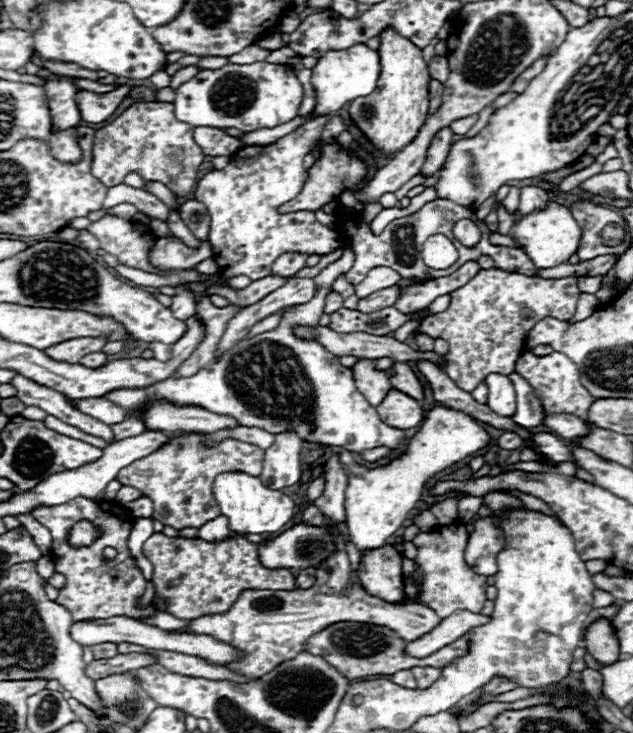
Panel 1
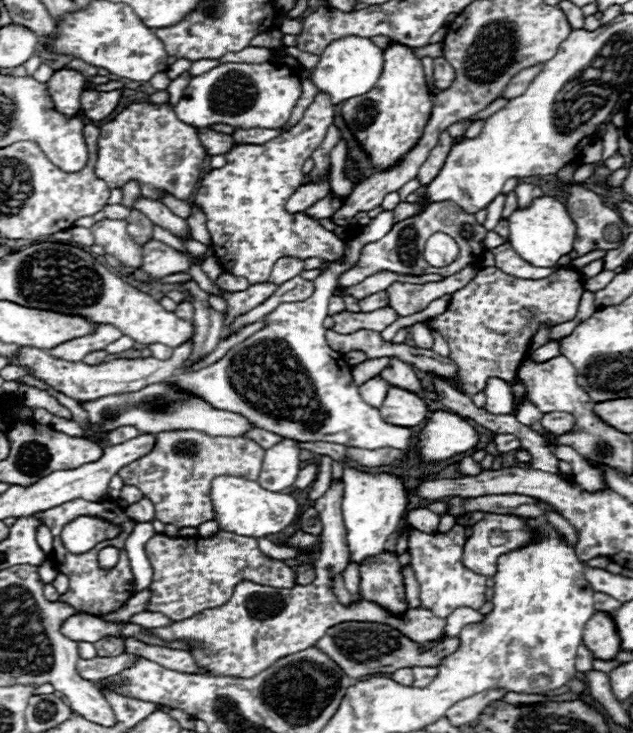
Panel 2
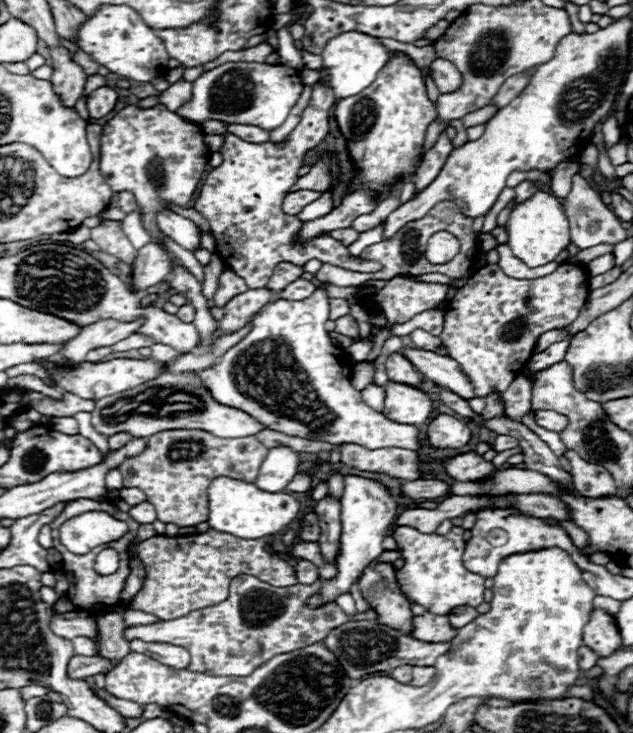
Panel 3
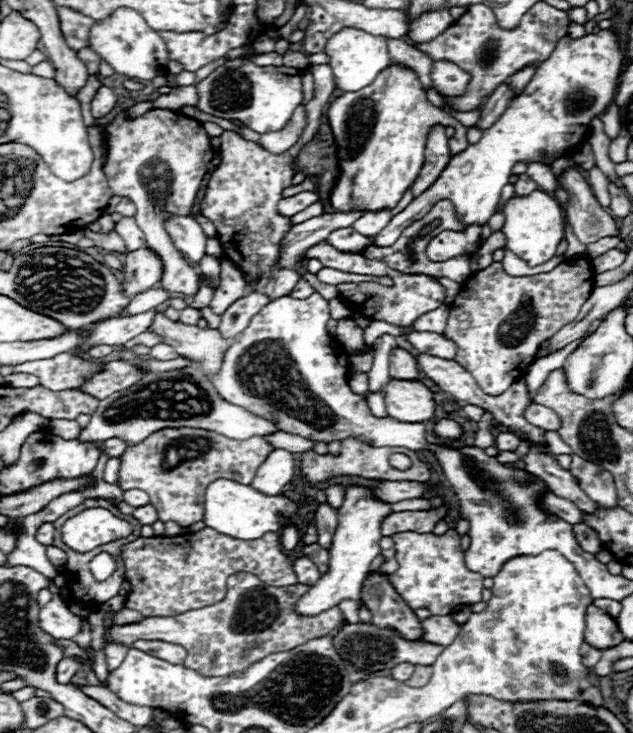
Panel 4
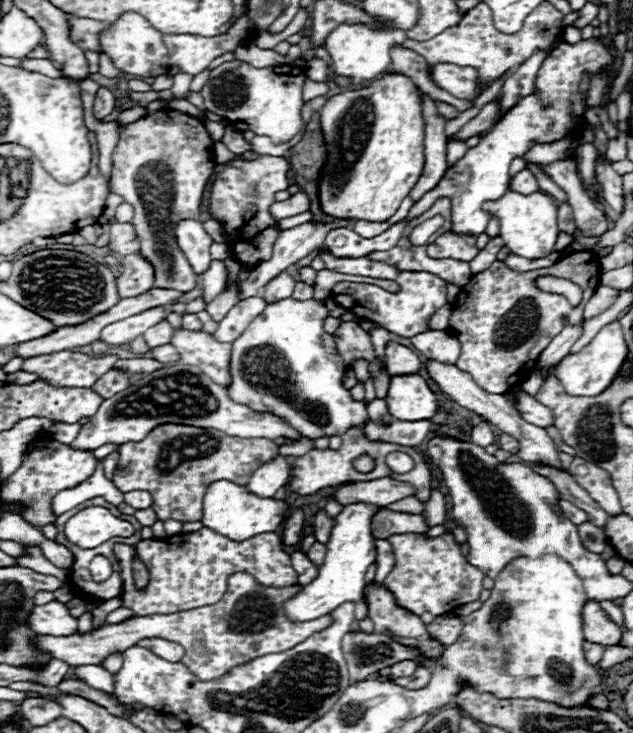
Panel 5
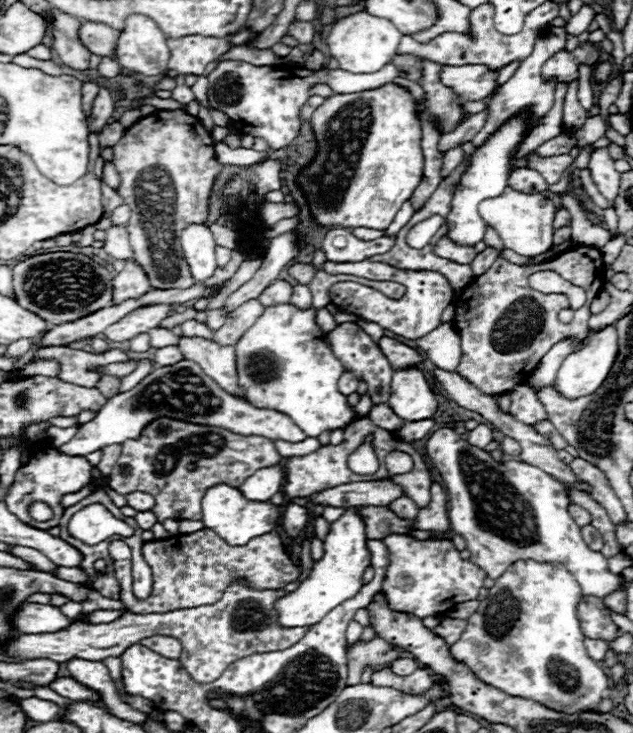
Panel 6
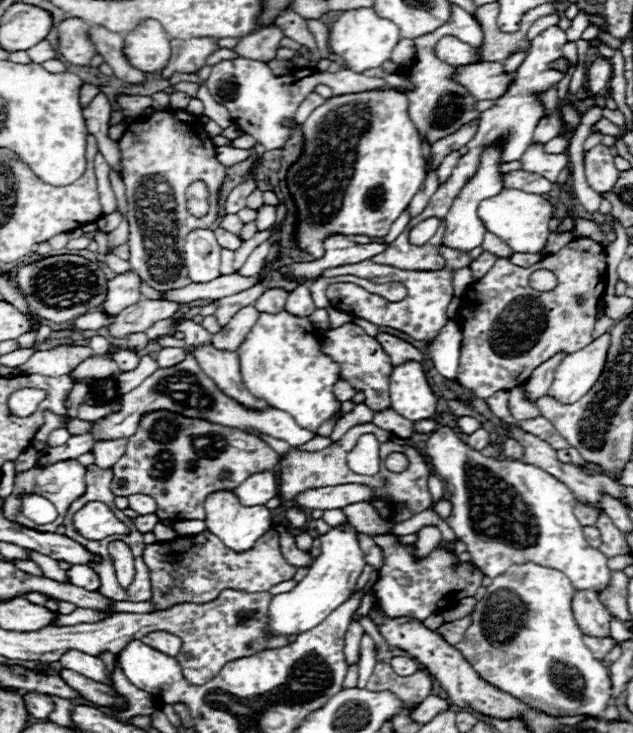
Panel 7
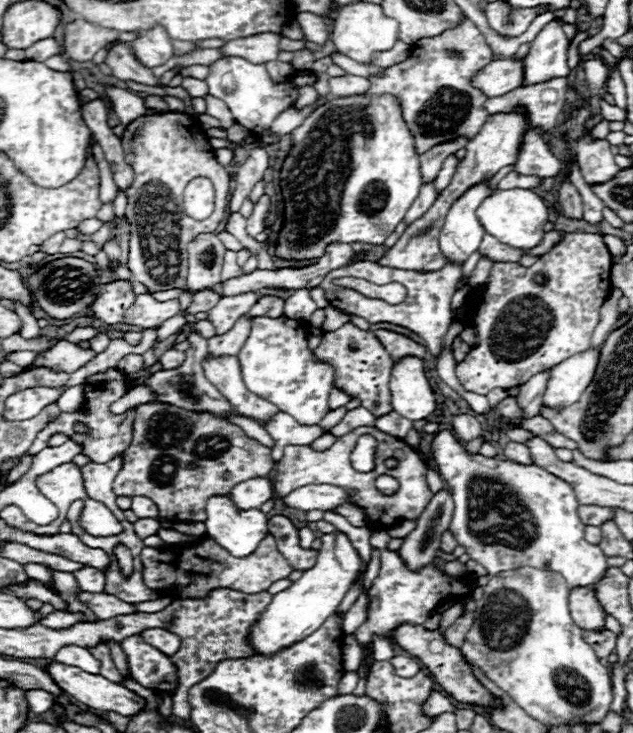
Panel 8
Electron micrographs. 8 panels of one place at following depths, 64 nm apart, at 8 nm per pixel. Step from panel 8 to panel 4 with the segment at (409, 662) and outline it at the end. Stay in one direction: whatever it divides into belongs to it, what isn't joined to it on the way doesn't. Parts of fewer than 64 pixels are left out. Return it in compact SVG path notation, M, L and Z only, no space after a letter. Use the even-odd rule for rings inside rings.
M400 664L400 666L392 668L392 678L396 678L398 682L406 682L412 676L412 672L414 672L412 664Z

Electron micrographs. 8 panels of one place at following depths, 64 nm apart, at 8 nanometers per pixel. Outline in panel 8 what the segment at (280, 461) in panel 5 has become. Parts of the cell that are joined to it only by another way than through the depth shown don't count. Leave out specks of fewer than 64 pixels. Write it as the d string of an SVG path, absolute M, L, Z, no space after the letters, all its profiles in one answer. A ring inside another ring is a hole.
M268 476L244 480L244 482L236 484L236 488L232 488L230 498L234 500L234 504L236 504L240 510L260 508L264 502L268 502L270 498L274 498L272 480L270 480Z

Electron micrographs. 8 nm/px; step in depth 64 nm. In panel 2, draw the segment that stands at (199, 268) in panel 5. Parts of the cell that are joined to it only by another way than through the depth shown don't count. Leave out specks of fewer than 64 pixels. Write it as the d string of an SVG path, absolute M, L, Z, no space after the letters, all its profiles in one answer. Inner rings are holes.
M138 196L138 200L134 202L134 208L140 210L142 214L146 214L154 224L170 230L172 234L180 236L182 232L188 232L188 226L186 226L186 220L172 214L160 200L150 200L150 198L144 198L144 196Z

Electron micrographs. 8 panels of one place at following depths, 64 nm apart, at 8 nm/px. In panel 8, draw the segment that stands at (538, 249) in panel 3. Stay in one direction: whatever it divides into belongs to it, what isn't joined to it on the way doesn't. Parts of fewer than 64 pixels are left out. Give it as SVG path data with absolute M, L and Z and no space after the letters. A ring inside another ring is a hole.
M510 188L510 190L496 190L492 196L488 196L476 210L476 216L488 234L496 236L500 242L512 248L526 252L542 242L544 224L548 222L548 208L536 192Z

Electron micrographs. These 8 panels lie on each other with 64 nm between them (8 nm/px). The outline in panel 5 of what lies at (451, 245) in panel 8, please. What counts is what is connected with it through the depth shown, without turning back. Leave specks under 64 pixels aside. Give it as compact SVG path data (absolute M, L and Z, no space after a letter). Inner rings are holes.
M602 36L586 38L580 40L578 44L568 44L562 40L558 48L554 48L540 66L540 72L534 82L536 92L522 98L514 108L510 108L510 112L504 114L504 118L498 120L496 126L486 136L482 136L478 146L470 148L464 154L464 158L460 158L452 168L448 168L448 172L444 172L436 188L432 188L432 192L426 192L418 202L414 202L414 206L410 208L408 216L402 222L390 226L386 232L370 240L358 236L350 228L336 228L328 232L324 248L342 258L360 258L368 256L374 250L388 250L398 244L404 226L412 218L418 218L422 212L426 212L440 196L452 200L452 232L478 236L480 232L486 230L486 224L490 220L490 214L482 210L482 204L504 196L510 180L508 174L510 162L514 158L522 158L536 144L552 144L566 138L574 140L582 128L584 106L602 106L602 102L606 100L608 90L612 86L612 66L614 66L614 54ZM584 72L588 74L590 80L590 92L586 98L582 98L578 90Z

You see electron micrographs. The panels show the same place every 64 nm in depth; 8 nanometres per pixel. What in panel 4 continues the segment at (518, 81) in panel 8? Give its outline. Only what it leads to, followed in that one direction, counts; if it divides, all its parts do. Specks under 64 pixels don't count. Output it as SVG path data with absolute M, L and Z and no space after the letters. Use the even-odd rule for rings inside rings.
M438 60L432 66L432 84L440 94L460 96L460 94L464 94L468 80L470 80L470 76L452 62Z

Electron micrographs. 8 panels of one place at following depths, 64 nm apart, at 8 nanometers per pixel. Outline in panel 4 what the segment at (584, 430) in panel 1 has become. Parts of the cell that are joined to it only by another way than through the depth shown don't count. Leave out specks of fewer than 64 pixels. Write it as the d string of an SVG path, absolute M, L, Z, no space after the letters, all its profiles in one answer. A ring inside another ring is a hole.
M530 404L526 410L526 420L532 426L538 426L542 430L560 430L562 420L556 412L552 412L550 408L542 408L538 404Z

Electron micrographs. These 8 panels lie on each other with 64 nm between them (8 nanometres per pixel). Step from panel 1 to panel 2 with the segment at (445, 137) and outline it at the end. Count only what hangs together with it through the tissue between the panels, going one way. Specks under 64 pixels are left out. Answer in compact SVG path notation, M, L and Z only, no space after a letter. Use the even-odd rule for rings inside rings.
M444 130L440 136L438 136L438 144L432 148L432 152L428 154L426 162L420 166L420 172L418 172L418 180L422 184L428 184L436 178L436 174L442 170L444 162L446 162L446 156L450 152L450 148L454 146L454 138Z

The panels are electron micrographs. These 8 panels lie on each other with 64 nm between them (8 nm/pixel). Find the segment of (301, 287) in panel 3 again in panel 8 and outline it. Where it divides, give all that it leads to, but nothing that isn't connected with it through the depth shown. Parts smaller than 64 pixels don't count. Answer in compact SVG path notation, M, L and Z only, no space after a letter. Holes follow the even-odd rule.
M306 288L296 290L284 306L284 314L288 318L296 318L296 320L308 320L312 316L312 312L316 310L316 302L310 298L310 292Z

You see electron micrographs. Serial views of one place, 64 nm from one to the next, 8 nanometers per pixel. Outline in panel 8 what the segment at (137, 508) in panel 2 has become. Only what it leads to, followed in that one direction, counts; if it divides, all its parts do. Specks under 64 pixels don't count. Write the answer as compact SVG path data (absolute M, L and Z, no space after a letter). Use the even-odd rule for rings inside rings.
M140 518L134 522L134 530L140 538L156 535L156 530L160 527L160 522L156 518Z

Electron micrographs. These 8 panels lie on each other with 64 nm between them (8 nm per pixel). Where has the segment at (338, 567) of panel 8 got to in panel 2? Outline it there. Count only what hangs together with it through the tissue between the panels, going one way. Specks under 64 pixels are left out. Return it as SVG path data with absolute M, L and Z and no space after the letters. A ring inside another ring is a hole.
M344 466L344 498L342 498L342 516L346 526L346 540L350 556L356 562L362 562L368 556L374 556L384 550L386 540L394 534L404 520L410 504L410 490L404 484L404 478L394 472L368 474L356 468Z

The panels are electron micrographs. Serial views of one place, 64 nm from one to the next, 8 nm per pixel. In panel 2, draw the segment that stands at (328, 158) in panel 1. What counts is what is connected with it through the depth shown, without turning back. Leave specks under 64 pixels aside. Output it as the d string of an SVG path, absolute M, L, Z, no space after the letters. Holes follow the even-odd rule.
M324 178L324 180L314 182L314 184L304 184L294 192L294 196L288 198L286 212L290 212L290 214L305 212L314 203L326 197L329 192L332 192L330 178Z

